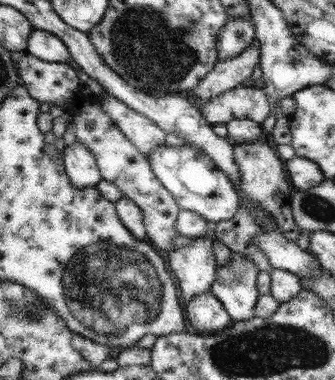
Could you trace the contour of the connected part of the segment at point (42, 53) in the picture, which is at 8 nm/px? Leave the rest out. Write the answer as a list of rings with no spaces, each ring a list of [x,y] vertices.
[[[31,29],[24,52],[43,62],[64,62],[70,59],[66,46],[53,34],[44,30]]]

